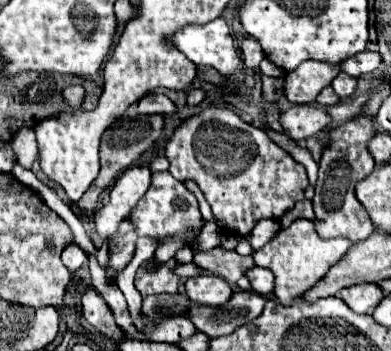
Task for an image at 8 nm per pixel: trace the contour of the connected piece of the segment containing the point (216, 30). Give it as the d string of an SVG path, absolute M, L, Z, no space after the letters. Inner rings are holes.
M224 18L206 26L184 26L174 36L174 44L198 66L214 66L222 74L236 74L244 60L234 48L230 26Z

